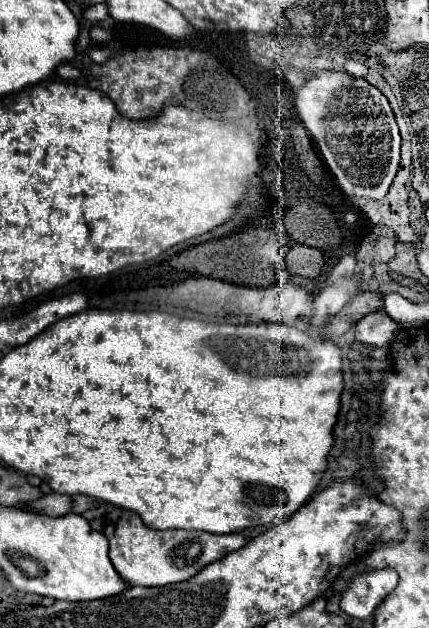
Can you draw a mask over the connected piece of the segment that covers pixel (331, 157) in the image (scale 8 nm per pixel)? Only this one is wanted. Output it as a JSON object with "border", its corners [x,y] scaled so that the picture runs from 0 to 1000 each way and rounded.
{"border":[[[741,113],[695,145],[690,174],[807,311],[876,320],[904,307],[932,260],[932,212],[904,158],[876,139],[811,116]]]}

